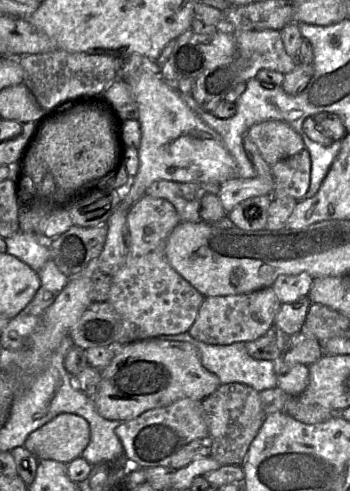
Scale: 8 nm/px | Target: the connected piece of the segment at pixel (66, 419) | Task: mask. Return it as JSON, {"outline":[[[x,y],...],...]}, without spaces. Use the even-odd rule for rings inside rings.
{"outline":[[[64,413],[32,432],[23,447],[38,460],[55,460],[69,464],[82,456],[90,442],[90,426],[86,419]]]}

